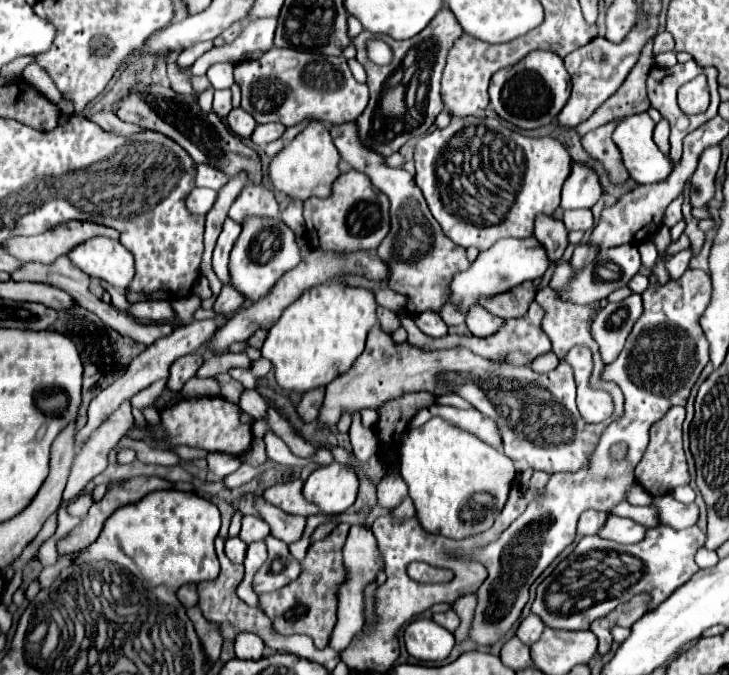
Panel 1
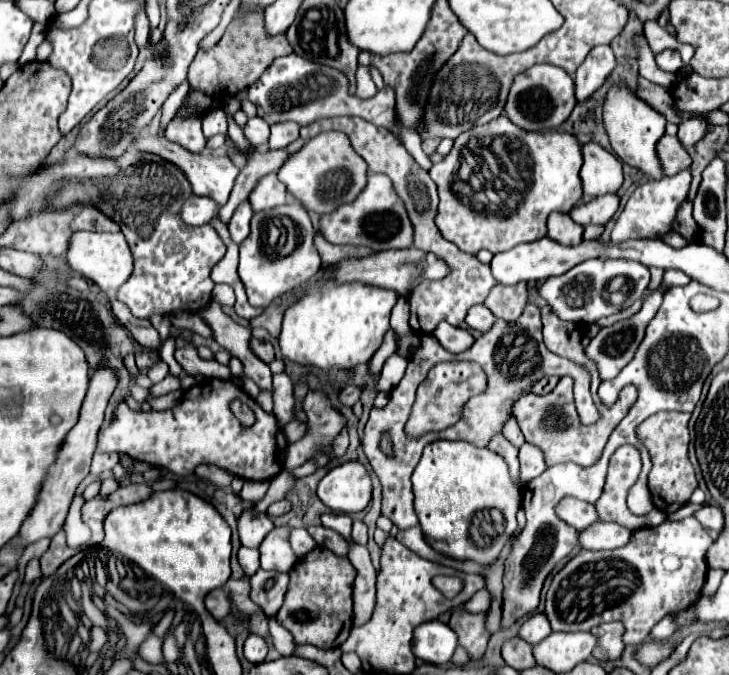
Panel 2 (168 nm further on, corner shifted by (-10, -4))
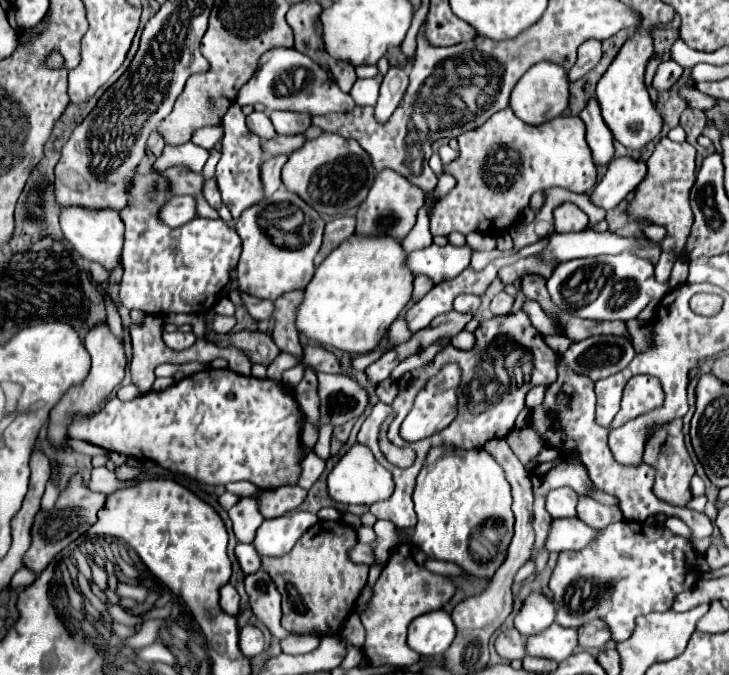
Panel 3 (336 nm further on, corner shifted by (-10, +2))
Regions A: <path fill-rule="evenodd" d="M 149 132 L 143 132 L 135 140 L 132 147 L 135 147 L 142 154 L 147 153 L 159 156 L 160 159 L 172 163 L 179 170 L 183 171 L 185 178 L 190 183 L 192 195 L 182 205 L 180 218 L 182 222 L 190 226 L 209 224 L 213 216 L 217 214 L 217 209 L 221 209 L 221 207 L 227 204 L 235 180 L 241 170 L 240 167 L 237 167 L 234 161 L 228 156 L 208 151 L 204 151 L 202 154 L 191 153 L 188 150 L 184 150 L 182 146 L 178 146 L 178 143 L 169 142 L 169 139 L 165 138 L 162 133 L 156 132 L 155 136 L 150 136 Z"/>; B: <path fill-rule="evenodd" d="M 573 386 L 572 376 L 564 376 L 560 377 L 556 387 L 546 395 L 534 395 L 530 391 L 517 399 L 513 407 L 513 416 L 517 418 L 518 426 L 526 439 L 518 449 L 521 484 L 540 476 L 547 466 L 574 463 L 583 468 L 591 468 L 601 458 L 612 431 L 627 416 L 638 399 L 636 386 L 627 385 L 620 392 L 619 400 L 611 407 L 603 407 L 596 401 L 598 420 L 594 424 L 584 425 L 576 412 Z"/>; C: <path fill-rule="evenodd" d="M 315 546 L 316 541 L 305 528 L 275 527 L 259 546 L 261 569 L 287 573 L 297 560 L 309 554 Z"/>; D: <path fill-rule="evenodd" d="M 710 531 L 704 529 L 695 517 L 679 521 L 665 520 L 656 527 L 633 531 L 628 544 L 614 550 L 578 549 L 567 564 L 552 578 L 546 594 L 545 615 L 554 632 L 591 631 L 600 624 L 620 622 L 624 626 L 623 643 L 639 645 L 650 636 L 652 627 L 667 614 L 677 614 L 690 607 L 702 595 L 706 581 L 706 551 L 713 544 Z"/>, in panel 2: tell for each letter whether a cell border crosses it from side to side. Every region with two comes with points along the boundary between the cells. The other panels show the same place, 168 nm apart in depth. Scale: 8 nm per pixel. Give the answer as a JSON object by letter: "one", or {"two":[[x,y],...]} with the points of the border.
{"A":{"two":[[192,195],[207,196],[218,208]]},"B":{"two":[[525,442],[534,443],[541,450],[543,460],[547,465]]},"C":{"two":[[293,529],[288,534],[288,540],[292,552],[299,558]]},"D":"one"}

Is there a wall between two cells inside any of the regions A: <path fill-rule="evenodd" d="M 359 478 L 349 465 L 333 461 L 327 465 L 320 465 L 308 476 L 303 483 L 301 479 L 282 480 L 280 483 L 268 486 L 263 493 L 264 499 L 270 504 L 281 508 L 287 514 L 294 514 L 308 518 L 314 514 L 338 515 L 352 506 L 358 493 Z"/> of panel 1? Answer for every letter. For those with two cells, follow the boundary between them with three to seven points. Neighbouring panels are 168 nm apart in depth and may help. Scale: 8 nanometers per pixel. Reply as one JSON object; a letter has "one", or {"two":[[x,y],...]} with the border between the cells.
{"A":{"two":[[303,483],[302,495],[321,512]]}}

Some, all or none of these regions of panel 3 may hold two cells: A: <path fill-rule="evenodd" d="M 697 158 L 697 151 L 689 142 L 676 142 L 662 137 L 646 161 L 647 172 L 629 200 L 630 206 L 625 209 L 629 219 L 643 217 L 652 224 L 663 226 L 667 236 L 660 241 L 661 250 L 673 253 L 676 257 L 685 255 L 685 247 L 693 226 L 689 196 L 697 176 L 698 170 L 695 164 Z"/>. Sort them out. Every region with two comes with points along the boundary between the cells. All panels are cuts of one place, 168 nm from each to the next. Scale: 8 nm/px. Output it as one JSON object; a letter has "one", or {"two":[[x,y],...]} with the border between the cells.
{"A":"one"}

